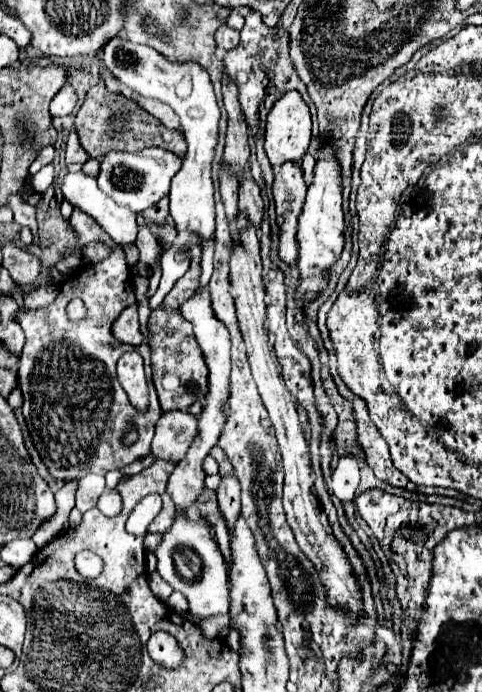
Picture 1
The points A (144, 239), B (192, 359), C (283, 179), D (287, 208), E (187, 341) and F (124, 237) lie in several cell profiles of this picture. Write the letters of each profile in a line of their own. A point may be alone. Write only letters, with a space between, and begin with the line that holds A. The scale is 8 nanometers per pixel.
A
B E
C D
F

